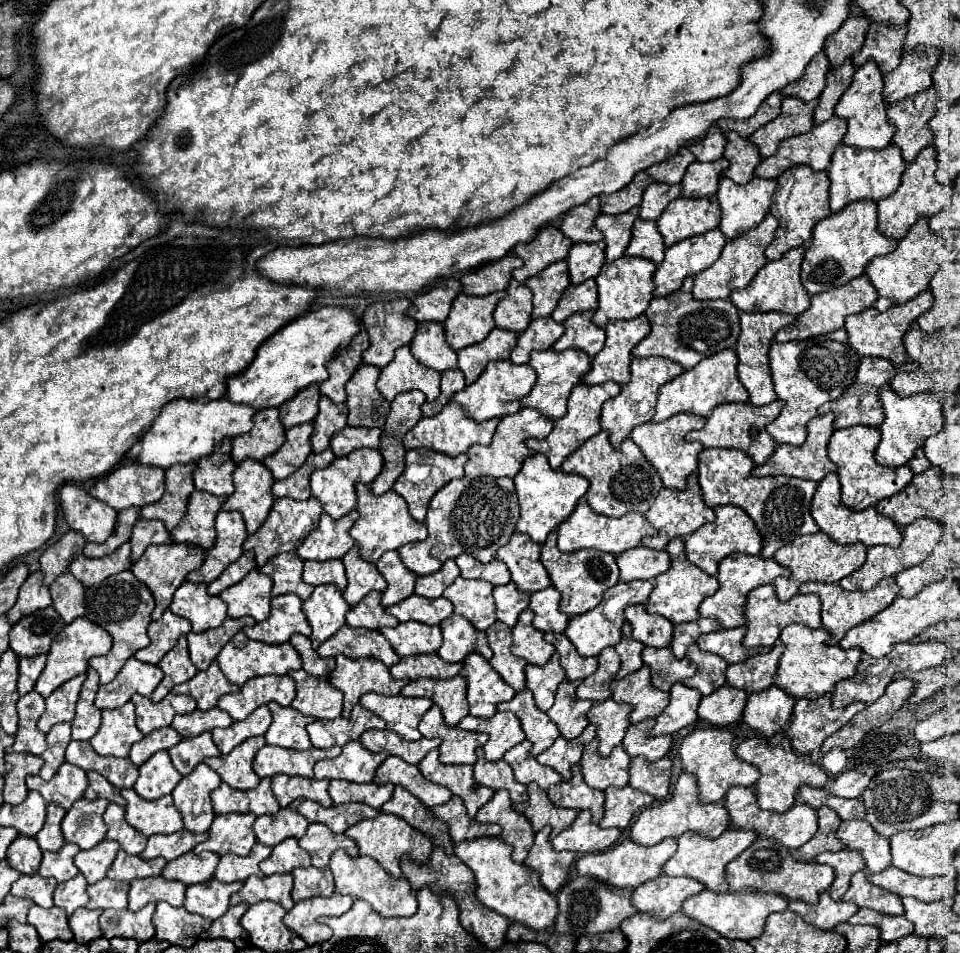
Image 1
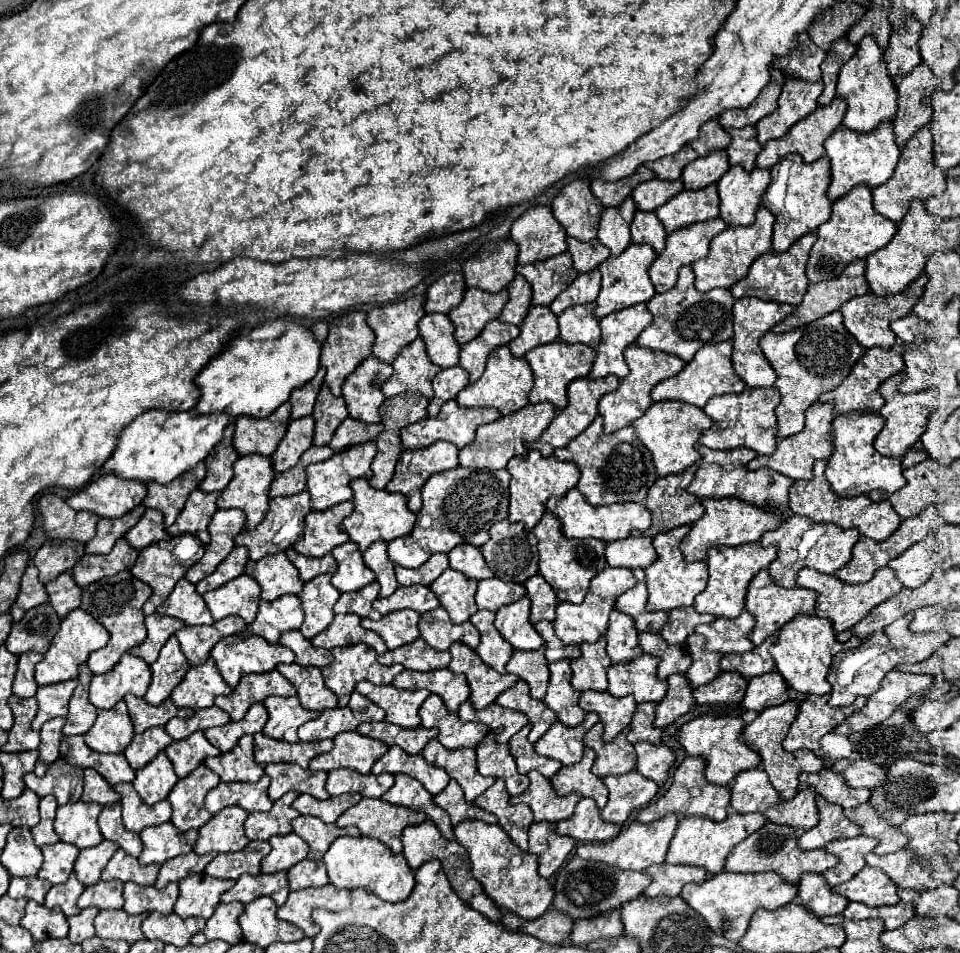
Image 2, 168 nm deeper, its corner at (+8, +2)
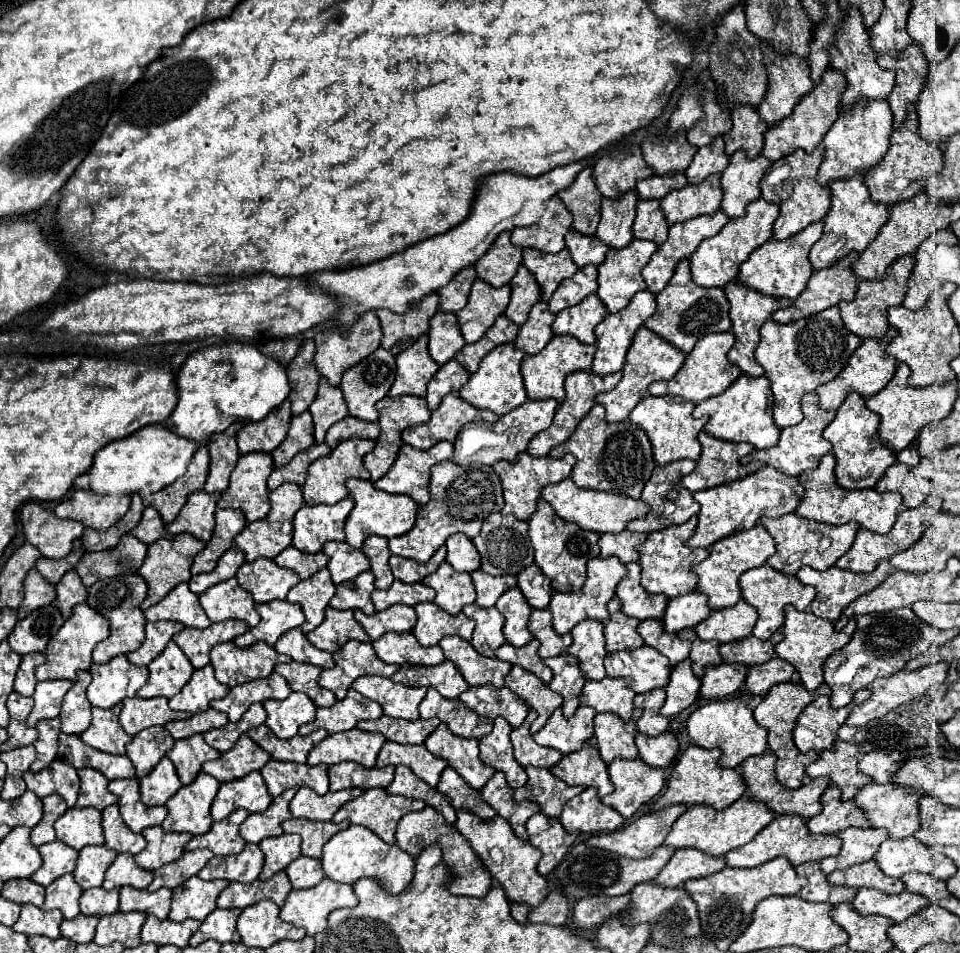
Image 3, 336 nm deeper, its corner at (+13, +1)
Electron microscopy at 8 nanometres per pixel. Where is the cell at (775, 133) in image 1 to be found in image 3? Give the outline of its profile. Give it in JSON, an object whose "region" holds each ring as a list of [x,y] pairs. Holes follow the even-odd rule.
{"region":[[[763,44],[763,62],[767,66],[767,72],[769,72],[769,88],[767,88],[767,96],[763,98],[763,104],[761,108],[757,110],[761,120],[773,128],[775,124],[779,124],[783,118],[787,118],[795,104],[801,102],[803,96],[807,96],[813,88],[811,84],[811,78],[809,78],[809,64],[807,60],[797,60],[797,56],[783,56],[783,54],[777,54],[773,52],[771,48],[767,48]]]}

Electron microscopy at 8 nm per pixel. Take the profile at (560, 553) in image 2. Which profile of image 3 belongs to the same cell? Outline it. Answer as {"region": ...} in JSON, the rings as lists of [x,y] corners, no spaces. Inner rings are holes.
{"region":[[[541,498],[535,514],[529,518],[529,538],[535,550],[535,564],[551,578],[553,592],[577,592],[587,578],[587,562],[599,556],[599,534],[585,532],[575,524],[567,524],[555,510]]]}

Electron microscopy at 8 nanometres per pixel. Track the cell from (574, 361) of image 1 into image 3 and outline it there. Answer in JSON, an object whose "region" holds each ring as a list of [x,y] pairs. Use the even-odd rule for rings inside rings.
{"region":[[[553,336],[553,340],[541,352],[537,352],[533,356],[525,356],[521,362],[521,374],[525,380],[527,398],[529,400],[553,398],[557,402],[563,402],[565,400],[565,390],[563,390],[565,378],[573,372],[589,370],[593,364],[593,354],[595,354],[595,346],[581,344],[579,340],[575,340],[571,336]]]}

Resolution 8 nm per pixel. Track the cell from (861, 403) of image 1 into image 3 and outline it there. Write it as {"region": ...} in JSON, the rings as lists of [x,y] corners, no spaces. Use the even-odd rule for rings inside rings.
{"region":[[[889,328],[887,336],[883,340],[871,340],[871,338],[863,340],[861,346],[853,352],[853,356],[847,362],[847,366],[843,368],[843,372],[835,380],[831,380],[815,390],[815,394],[819,396],[819,406],[825,410],[837,410],[851,392],[857,392],[863,398],[871,398],[879,390],[883,390],[887,386],[887,382],[893,378],[895,368],[897,368],[897,362],[891,356],[887,356],[887,352],[885,352],[885,348],[891,344],[893,336],[895,336],[895,330]]]}

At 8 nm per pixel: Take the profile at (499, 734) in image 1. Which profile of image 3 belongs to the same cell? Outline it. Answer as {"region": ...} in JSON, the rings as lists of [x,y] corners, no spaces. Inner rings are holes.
{"region":[[[475,686],[465,690],[459,696],[459,700],[465,704],[467,710],[479,716],[487,716],[489,720],[501,716],[513,728],[519,728],[529,712],[527,704],[523,704],[515,694],[511,694],[509,688],[501,688],[501,696],[499,696],[499,692],[491,686]]]}

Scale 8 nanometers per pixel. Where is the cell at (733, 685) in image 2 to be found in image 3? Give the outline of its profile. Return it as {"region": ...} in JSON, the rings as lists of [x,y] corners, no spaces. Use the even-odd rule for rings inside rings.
{"region":[[[743,664],[709,666],[701,678],[699,696],[715,700],[715,698],[725,698],[729,694],[735,694],[745,682],[745,676],[747,676],[747,668]]]}

